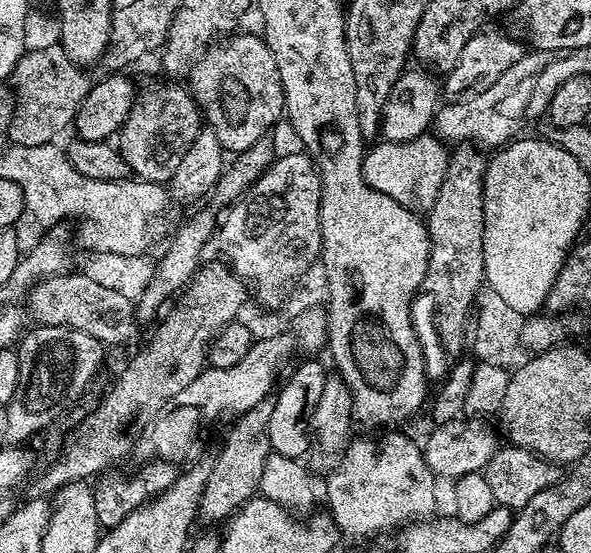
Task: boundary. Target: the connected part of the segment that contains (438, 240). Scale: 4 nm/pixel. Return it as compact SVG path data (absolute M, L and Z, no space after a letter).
M472 142L458 143L450 153L439 196L427 214L430 253L422 291L435 300L435 329L448 357L461 355L476 294L484 285L485 174L488 157Z

